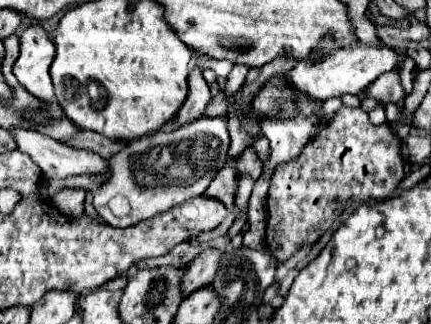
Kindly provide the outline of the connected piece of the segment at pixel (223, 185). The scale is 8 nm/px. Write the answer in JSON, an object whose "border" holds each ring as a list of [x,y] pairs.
{"border":[[[227,165],[227,167],[223,167],[223,169],[217,173],[217,177],[211,181],[211,185],[207,187],[205,195],[223,201],[229,211],[235,211],[235,201],[233,201],[233,199],[235,199],[237,179],[239,179],[239,173],[237,173],[231,165]]]}

